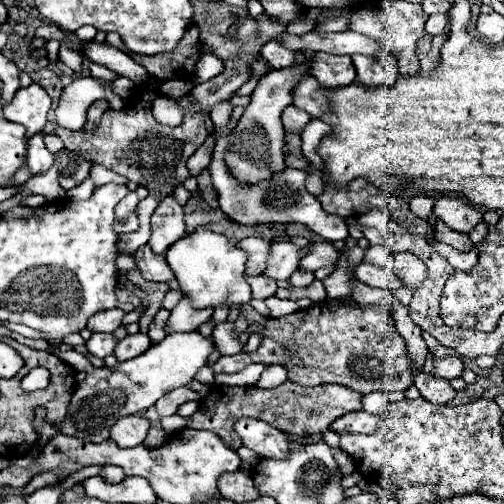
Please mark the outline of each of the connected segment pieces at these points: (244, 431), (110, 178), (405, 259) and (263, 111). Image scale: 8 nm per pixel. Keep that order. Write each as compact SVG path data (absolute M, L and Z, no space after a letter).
M240 419L234 431L242 439L242 445L252 449L260 457L284 459L288 457L288 435L258 419Z
M82 155L84 159L88 159L88 161L92 161L92 169L90 171L90 177L94 182L94 188L96 185L106 185L106 183L126 183L128 179L126 177L120 177L118 173L114 173L114 171L108 171L106 167L100 167L90 155Z
M394 253L392 271L410 289L418 289L418 285L426 279L426 265L412 253Z
M306 53L306 63L292 67L292 69L272 69L268 75L264 75L258 81L258 87L252 93L252 101L250 105L244 109L240 123L236 125L236 129L232 131L232 135L228 135L228 145L224 151L224 161L230 169L230 173L234 173L236 181L240 181L240 185L256 185L262 179L272 177L274 173L280 173L286 169L284 165L284 127L280 121L280 115L284 111L284 107L288 107L292 103L292 87L300 81L302 73L308 73L308 61L312 59L312 53Z

